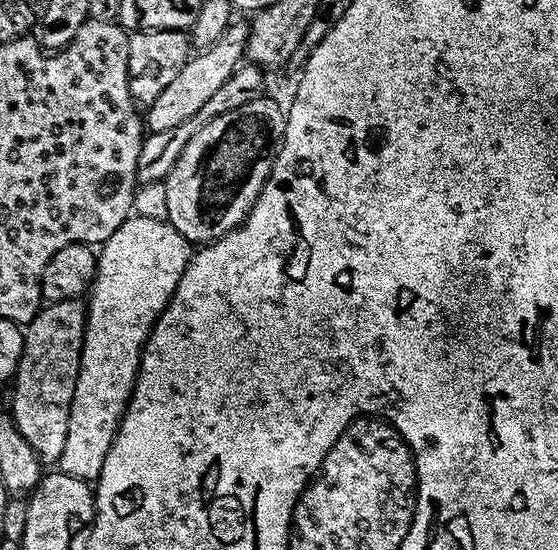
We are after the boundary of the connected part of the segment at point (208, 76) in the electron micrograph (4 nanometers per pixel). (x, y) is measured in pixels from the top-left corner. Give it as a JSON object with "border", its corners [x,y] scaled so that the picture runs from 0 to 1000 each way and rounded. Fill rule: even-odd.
{"border":[[[412,42],[410,53],[392,69],[392,76],[341,100],[321,135],[301,151],[299,160],[278,178],[274,189],[265,191],[267,240],[308,236],[312,229],[321,229],[321,222],[335,222],[335,215],[342,215],[342,207],[349,207],[349,200],[357,200],[357,193],[364,193],[364,185],[371,185],[371,178],[378,178],[378,171],[385,171],[385,164],[392,164],[392,156],[407,149],[407,142],[414,142],[418,129],[434,115],[439,78],[446,67],[446,44],[425,42]]]}

